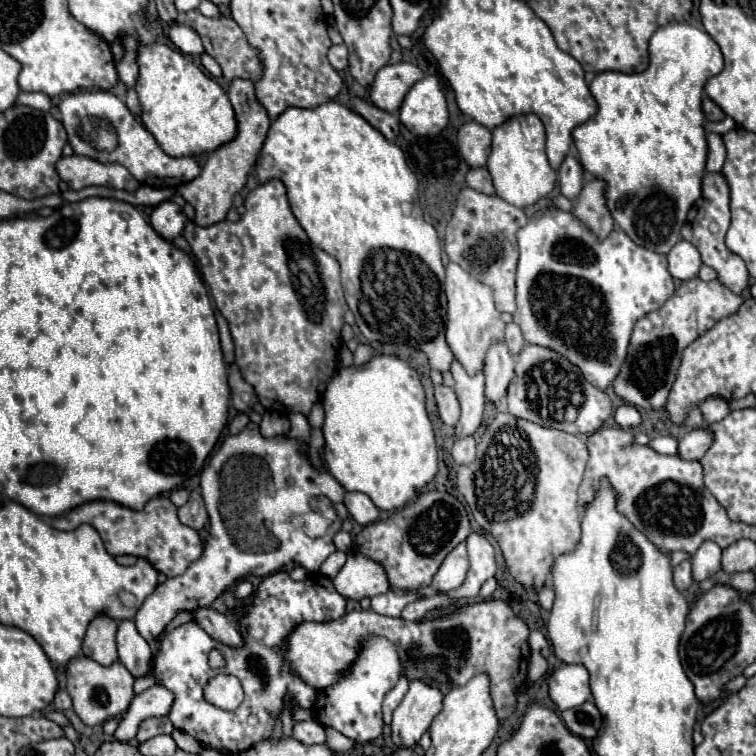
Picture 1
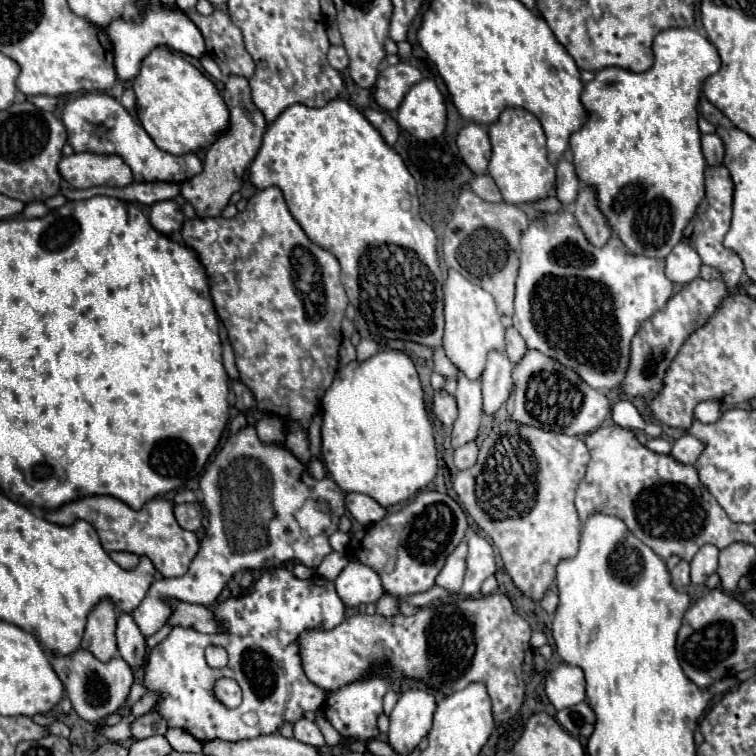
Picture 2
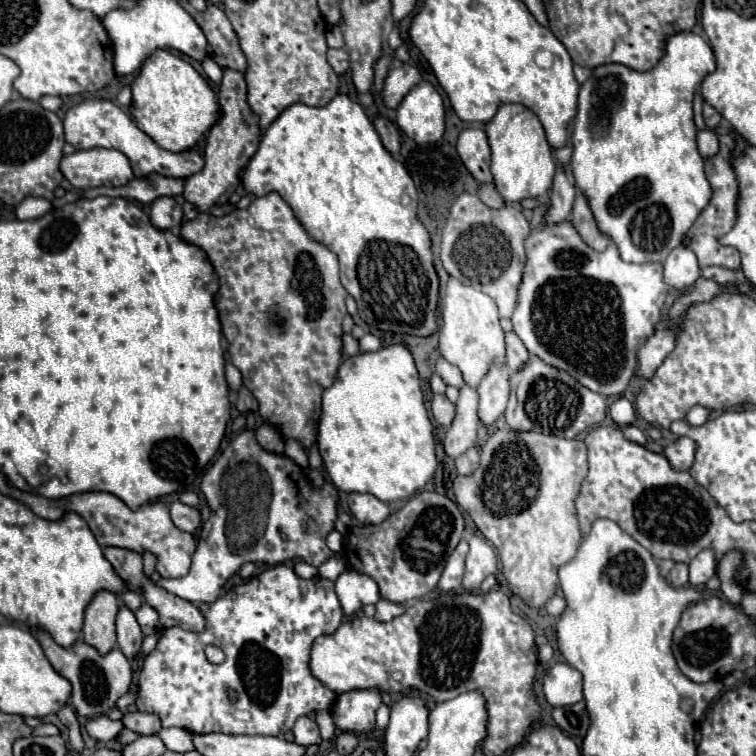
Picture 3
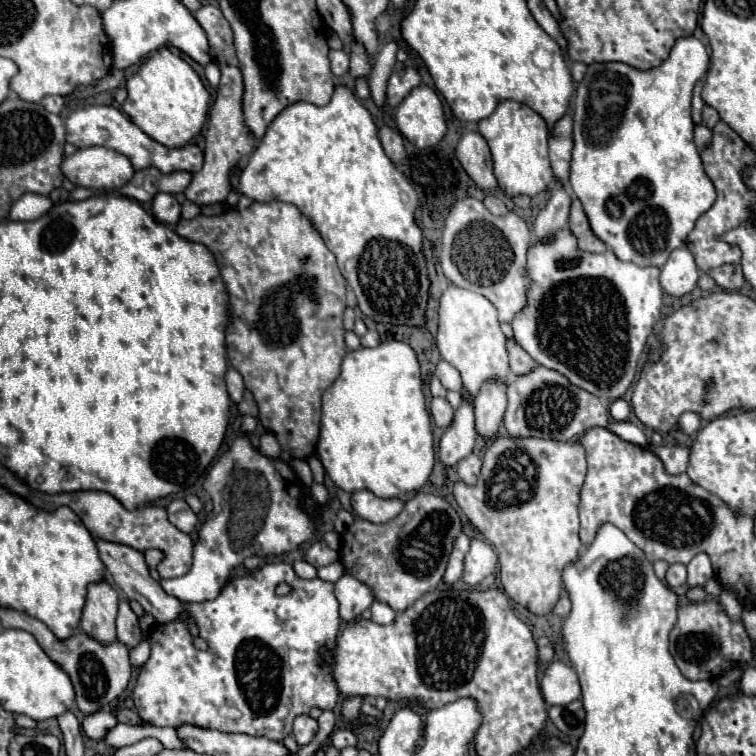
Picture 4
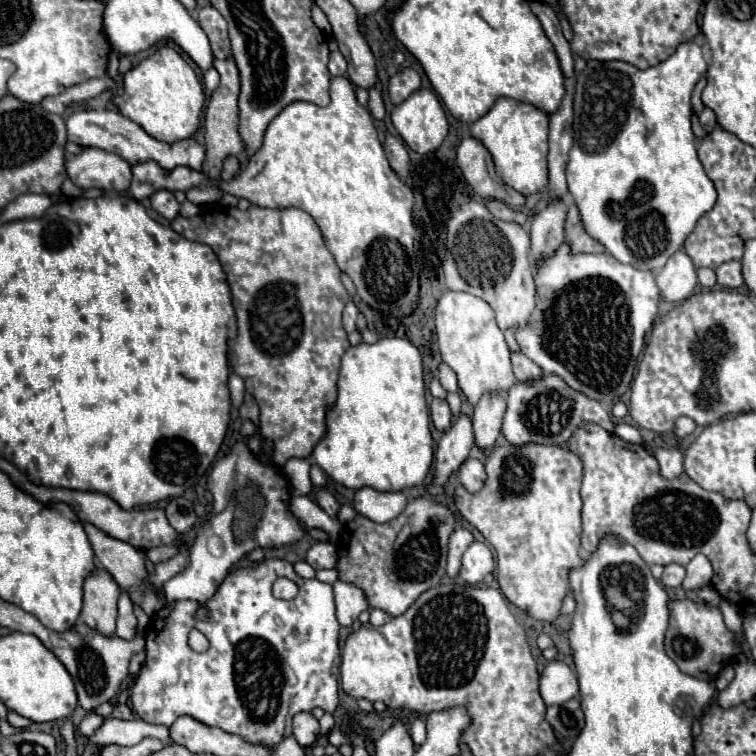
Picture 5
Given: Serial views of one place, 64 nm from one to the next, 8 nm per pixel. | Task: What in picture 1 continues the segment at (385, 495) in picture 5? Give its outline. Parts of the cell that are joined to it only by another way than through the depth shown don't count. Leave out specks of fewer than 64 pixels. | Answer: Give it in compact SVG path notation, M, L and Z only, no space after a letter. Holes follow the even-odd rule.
M346 492L344 504L346 504L348 512L352 514L352 518L362 526L368 526L368 524L372 524L372 522L376 522L380 518L380 510L362 492Z

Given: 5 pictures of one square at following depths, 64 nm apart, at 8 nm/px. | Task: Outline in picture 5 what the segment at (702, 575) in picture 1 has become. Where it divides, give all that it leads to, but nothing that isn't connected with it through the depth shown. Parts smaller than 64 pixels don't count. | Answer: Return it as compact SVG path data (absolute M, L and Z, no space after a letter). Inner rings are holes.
M698 554L686 566L686 578L682 582L684 590L698 590L708 586L712 580L712 564L704 554Z

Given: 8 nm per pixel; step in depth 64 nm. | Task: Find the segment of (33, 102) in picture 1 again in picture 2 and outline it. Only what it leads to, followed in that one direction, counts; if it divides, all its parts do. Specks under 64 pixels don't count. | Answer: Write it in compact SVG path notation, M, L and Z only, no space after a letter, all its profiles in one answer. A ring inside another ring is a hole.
M34 96L34 98L28 98L28 100L32 100L38 108L48 110L48 112L52 112L58 104L58 98L54 98L54 96Z

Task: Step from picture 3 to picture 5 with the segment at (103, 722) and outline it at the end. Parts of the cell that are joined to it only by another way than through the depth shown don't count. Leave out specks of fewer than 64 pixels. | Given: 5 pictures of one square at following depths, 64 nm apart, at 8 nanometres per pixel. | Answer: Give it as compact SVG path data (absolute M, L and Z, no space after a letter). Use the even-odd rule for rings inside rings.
M90 712L90 714L82 720L82 724L80 724L78 728L80 728L80 732L82 732L84 736L92 736L92 732L94 732L100 724L102 724L102 716Z

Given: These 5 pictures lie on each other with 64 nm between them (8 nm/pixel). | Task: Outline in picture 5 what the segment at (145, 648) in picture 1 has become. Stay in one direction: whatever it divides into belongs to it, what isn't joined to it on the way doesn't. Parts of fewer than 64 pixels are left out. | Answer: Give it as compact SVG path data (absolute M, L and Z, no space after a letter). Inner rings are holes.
M128 592L120 594L118 600L118 620L116 620L116 634L120 638L134 638L136 634L136 616L134 616L134 604L128 600Z

